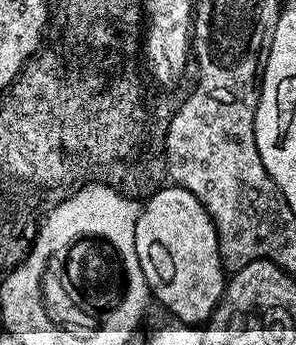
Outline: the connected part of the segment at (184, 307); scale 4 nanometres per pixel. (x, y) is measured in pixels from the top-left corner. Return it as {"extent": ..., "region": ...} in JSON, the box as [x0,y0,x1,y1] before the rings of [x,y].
{"extent":[134,186,226,325],"region":[[[161,186],[146,199],[134,241],[151,298],[157,299],[173,320],[185,325],[207,323],[224,292],[226,268],[218,253],[216,226],[198,197],[184,187]]]}

